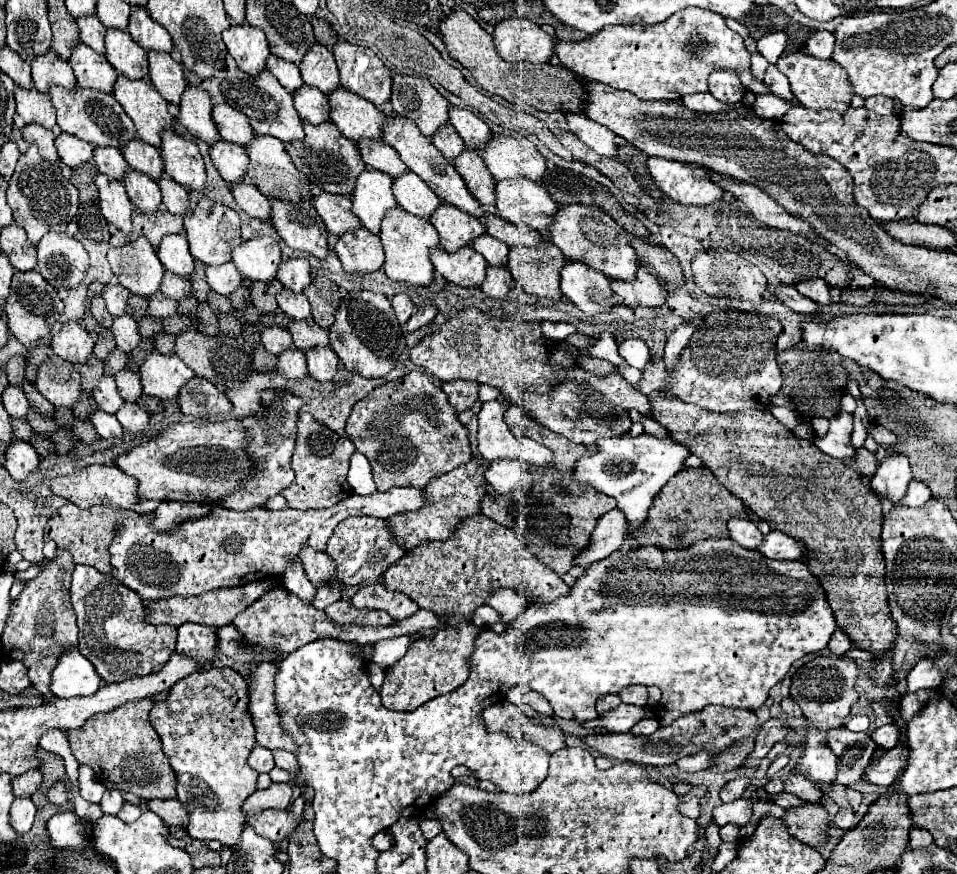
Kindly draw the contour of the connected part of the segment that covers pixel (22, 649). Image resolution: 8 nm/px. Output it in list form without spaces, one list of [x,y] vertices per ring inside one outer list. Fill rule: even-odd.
[[[59,548],[55,558],[43,560],[39,562],[39,566],[41,572],[23,586],[21,594],[13,602],[13,612],[9,614],[5,632],[1,634],[1,642],[7,658],[19,658],[27,666],[33,686],[43,694],[47,702],[55,698],[49,690],[49,676],[55,668],[53,664],[57,664],[57,656],[61,656],[67,646],[77,646],[77,624],[69,598],[71,574],[75,564],[73,556],[67,550]]]

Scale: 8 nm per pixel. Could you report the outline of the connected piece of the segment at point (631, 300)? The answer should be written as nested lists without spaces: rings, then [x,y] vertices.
[[[637,268],[637,276],[633,282],[623,282],[623,280],[611,280],[613,292],[621,298],[623,304],[635,306],[661,306],[665,302],[665,294],[661,284],[643,268]]]

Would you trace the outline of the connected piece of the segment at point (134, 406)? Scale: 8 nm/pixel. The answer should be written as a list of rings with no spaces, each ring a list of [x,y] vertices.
[[[123,402],[121,410],[117,410],[115,418],[121,422],[121,426],[125,430],[131,430],[131,432],[141,432],[149,424],[149,414],[137,402]]]

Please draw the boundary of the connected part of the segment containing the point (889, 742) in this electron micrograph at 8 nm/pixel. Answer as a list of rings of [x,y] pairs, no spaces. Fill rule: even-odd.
[[[885,724],[881,728],[875,728],[871,734],[873,742],[877,744],[877,748],[895,748],[899,744],[899,728],[895,724]]]

